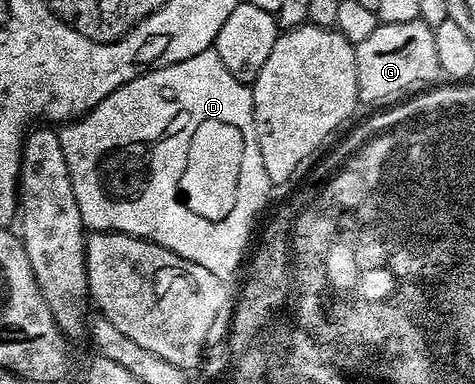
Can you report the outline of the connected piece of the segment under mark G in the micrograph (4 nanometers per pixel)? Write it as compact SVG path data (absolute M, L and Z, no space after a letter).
M420 19L402 21L402 25L380 23L366 41L355 44L355 49L358 97L368 109L383 109L408 101L417 93L429 90L442 75L438 48L434 46L434 30Z

